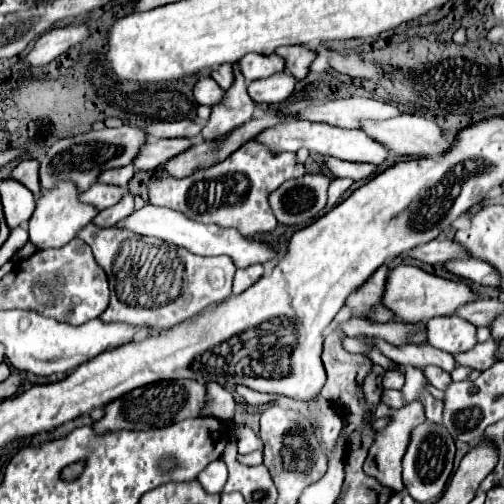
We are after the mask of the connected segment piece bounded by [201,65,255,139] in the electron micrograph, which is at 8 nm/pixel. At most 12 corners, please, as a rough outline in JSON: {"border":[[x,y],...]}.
{"border":[[243,75],[235,83],[225,101],[213,105],[203,139],[217,139],[247,123],[255,103]]}

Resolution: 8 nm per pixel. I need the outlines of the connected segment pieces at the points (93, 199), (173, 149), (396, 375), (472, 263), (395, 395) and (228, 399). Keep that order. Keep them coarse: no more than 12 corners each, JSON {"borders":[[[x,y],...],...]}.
{"borders":[[[95,183],[79,201],[97,211],[111,207],[123,195],[121,187]],[[149,139],[133,165],[155,171],[195,139]],[[395,369],[383,377],[385,389],[401,389],[405,377]],[[483,259],[449,261],[445,267],[463,279],[497,287],[499,271]],[[383,391],[383,403],[393,409],[405,405],[401,391]],[[209,383],[209,407],[201,415],[233,421],[233,395]]]}

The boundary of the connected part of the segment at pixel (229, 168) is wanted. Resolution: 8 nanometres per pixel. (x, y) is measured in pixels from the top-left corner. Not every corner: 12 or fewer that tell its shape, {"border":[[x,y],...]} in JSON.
{"border":[[253,139],[183,179],[159,167],[151,205],[269,233],[267,197],[303,175],[295,153]]}

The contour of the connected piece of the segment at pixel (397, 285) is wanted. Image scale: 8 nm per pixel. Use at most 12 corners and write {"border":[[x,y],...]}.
{"border":[[413,265],[389,271],[383,305],[401,321],[453,315],[479,295]]}

